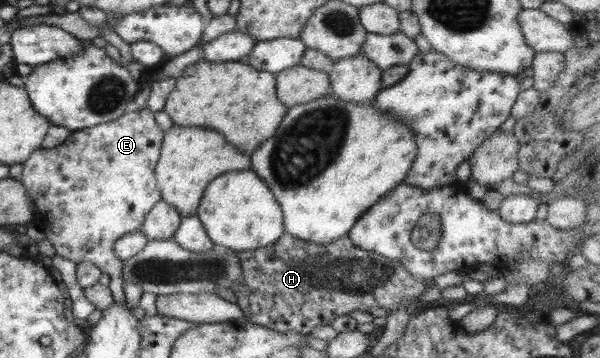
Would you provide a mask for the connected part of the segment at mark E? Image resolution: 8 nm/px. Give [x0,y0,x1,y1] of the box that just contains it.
[20,107,164,304]

